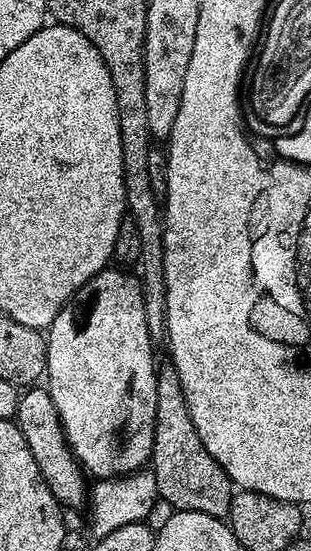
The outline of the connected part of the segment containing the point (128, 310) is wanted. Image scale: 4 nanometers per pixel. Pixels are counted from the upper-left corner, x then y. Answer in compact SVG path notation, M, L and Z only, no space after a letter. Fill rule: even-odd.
M107 268L92 276L92 280L84 283L74 295L72 305L60 311L48 327L44 378L52 404L56 404L62 431L66 433L66 445L91 479L136 474L151 461L158 376L154 349L155 343L151 341L145 323L141 284L133 273L122 268Z

